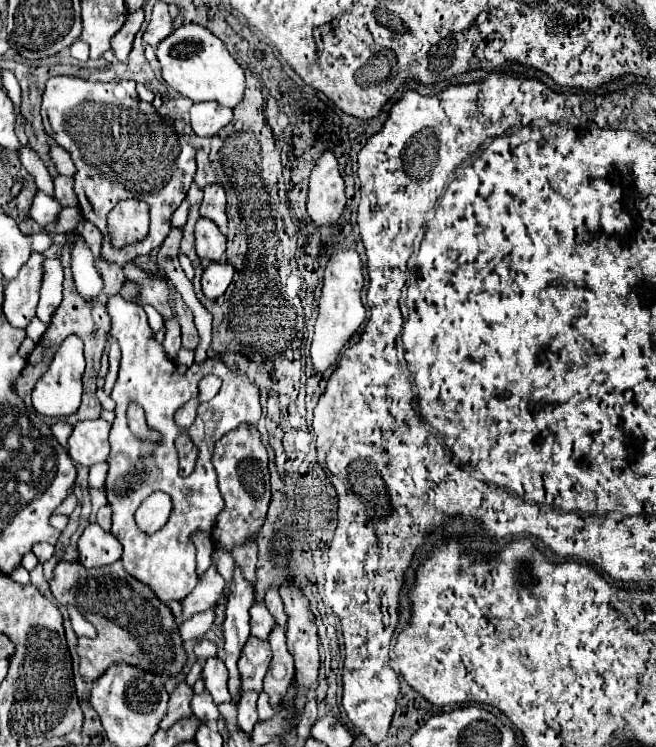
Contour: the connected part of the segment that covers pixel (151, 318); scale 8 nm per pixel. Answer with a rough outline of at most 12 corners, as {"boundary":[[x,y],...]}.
{"boundary":[[144,305],[154,333],[164,329],[164,319],[154,307]]}

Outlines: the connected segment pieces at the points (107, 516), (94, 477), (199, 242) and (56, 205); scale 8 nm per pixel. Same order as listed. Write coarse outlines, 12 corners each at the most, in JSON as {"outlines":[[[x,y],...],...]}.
{"outlines":[[[100,507],[96,523],[106,531],[112,525],[112,507]],[[108,465],[90,467],[90,487],[104,487]],[[200,217],[196,223],[196,253],[220,261],[226,235],[214,221]],[[38,191],[30,219],[40,225],[58,221],[62,205],[54,195]]]}

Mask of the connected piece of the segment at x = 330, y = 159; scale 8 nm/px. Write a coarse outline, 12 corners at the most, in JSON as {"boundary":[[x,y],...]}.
{"boundary":[[334,151],[310,173],[308,213],[316,225],[336,223],[346,205]]}

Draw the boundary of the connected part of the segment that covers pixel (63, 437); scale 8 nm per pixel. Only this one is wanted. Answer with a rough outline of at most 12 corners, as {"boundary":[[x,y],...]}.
{"boundary":[[66,421],[54,423],[52,435],[62,447],[66,447],[68,437],[74,427]]}

